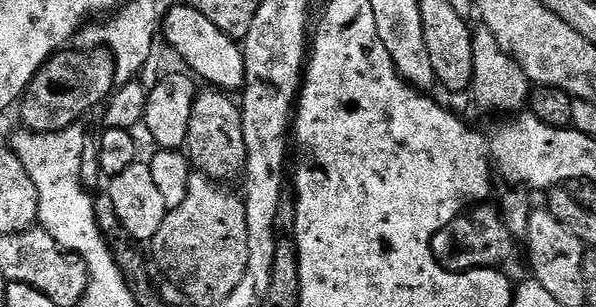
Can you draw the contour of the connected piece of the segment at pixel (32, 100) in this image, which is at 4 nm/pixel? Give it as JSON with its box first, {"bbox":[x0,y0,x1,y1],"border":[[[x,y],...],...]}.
{"bbox":[18,53,115,133],"border":[[[54,53],[39,68],[18,102],[22,128],[28,133],[56,133],[80,124],[84,120],[82,117],[90,109],[98,110],[115,88],[111,82],[111,61],[107,61],[103,53],[95,53],[95,57],[59,57]]]}

